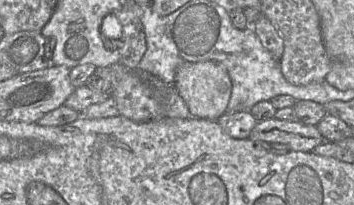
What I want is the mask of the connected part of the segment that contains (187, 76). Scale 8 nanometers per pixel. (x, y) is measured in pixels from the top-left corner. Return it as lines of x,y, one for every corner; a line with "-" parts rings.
212,60
185,63
177,69
173,85
194,118
217,120
225,114
232,84
222,63

